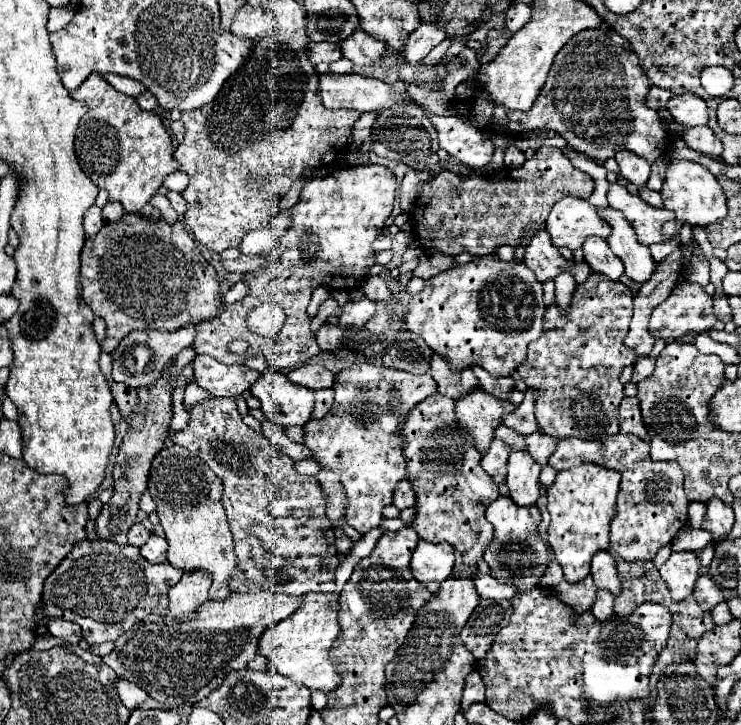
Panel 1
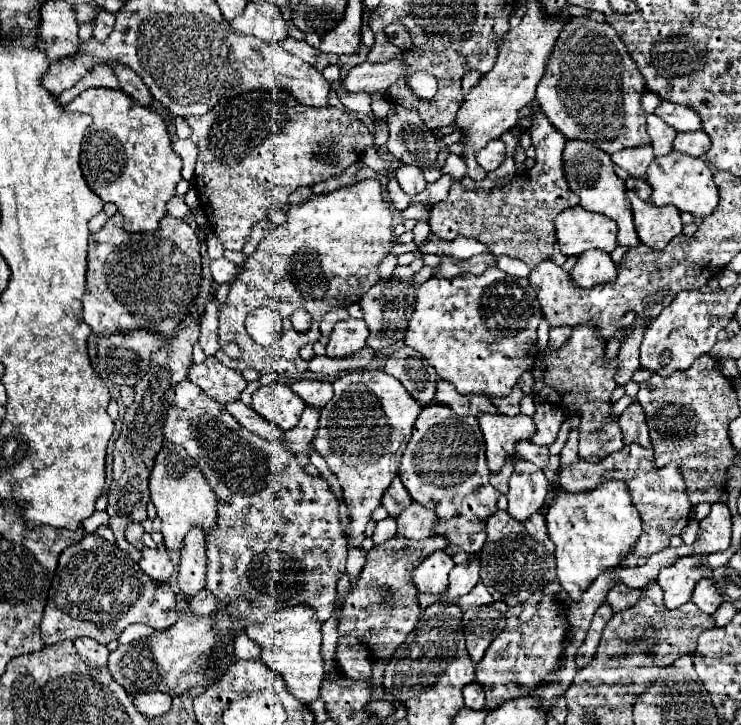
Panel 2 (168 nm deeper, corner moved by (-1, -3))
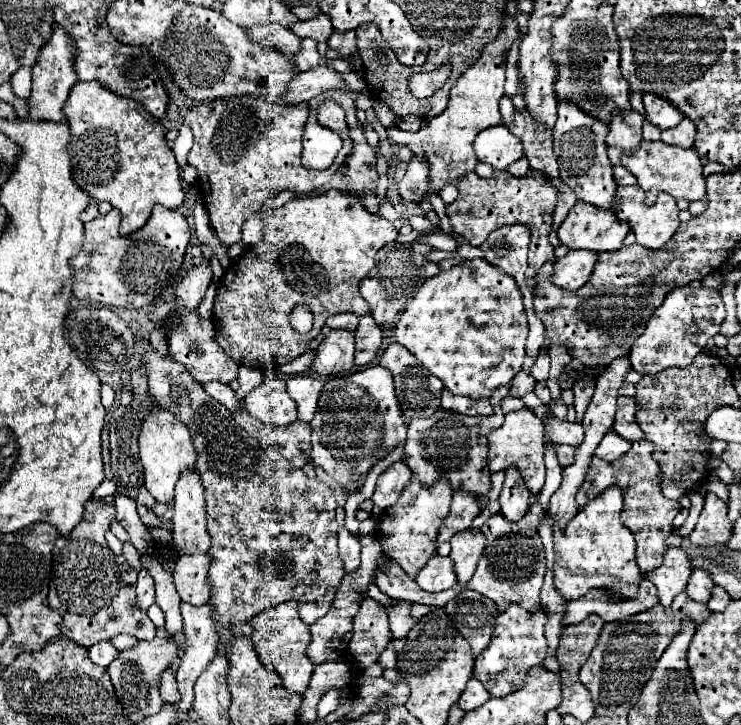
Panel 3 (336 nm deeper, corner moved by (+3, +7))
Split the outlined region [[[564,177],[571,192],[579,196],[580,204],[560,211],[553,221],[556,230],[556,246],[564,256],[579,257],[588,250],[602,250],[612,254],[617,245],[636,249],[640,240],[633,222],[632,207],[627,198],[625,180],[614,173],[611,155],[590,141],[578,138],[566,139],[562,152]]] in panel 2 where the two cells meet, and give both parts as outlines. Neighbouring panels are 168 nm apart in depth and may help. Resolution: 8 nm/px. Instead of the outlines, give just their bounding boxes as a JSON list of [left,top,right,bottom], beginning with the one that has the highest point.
[[562,138,641,249],[553,204,619,257]]

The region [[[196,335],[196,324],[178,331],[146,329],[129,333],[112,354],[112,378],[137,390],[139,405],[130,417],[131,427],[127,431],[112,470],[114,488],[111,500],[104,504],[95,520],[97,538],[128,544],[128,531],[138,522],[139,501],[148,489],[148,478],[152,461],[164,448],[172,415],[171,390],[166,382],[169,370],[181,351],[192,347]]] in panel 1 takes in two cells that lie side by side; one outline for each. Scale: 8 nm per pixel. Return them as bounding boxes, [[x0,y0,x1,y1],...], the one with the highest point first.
[[112,324,196,389],[95,366,172,544]]

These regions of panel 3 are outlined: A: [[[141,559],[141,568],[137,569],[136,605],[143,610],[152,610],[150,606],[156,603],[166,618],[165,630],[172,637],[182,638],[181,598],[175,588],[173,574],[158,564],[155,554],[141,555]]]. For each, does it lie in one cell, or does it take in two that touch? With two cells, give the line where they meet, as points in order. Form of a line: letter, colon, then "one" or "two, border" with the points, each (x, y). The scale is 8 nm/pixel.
A: two, border (142, 565), (149, 571), (154, 580), (156, 602)

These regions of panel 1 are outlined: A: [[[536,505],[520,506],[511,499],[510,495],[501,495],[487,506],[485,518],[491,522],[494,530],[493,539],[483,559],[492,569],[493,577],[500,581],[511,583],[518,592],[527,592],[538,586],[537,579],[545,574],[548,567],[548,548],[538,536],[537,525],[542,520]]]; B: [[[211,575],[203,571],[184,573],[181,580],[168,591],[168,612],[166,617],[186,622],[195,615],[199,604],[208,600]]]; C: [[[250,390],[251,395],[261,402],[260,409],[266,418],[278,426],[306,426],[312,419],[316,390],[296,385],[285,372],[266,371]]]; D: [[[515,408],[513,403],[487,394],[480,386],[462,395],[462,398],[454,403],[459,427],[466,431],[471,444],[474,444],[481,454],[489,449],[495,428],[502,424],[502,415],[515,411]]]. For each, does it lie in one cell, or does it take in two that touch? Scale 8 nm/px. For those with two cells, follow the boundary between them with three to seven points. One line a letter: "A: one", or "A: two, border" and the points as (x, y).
A: one
B: one
C: one
D: one

